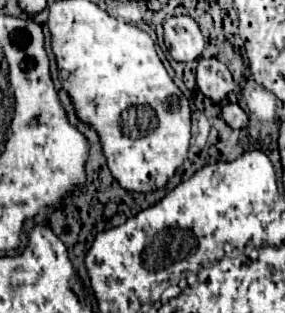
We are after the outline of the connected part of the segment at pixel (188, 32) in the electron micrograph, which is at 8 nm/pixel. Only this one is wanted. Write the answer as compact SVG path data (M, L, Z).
M170 17L164 23L164 45L176 61L194 61L202 55L206 43L198 29L198 23L188 17Z

